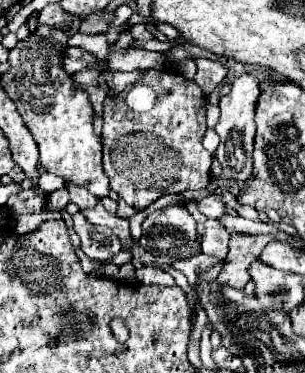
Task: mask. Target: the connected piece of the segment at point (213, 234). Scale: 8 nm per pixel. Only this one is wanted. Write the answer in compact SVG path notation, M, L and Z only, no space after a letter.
M207 219L205 235L203 235L203 243L201 243L203 253L207 253L211 257L224 258L228 253L229 240L230 234L223 227L219 227L219 223L215 219Z

